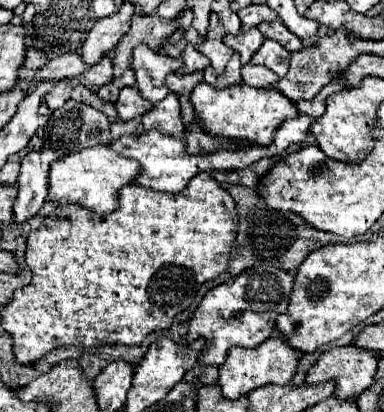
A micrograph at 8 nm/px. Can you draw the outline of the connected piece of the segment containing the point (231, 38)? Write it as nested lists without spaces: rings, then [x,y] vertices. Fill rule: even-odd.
[[[250,28],[242,34],[226,34],[224,42],[242,56],[242,64],[248,64],[252,54],[262,46],[264,38],[262,38],[262,32],[258,28]]]

